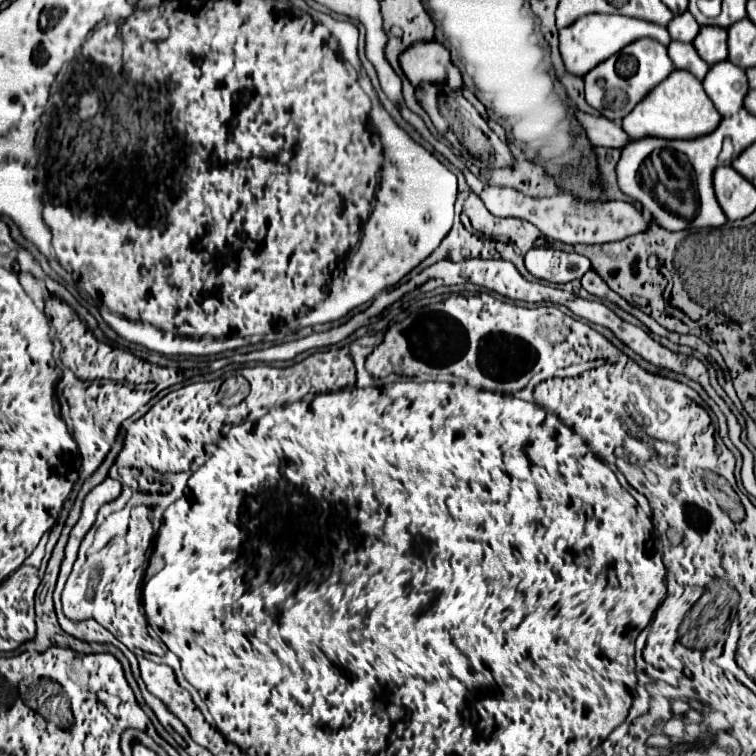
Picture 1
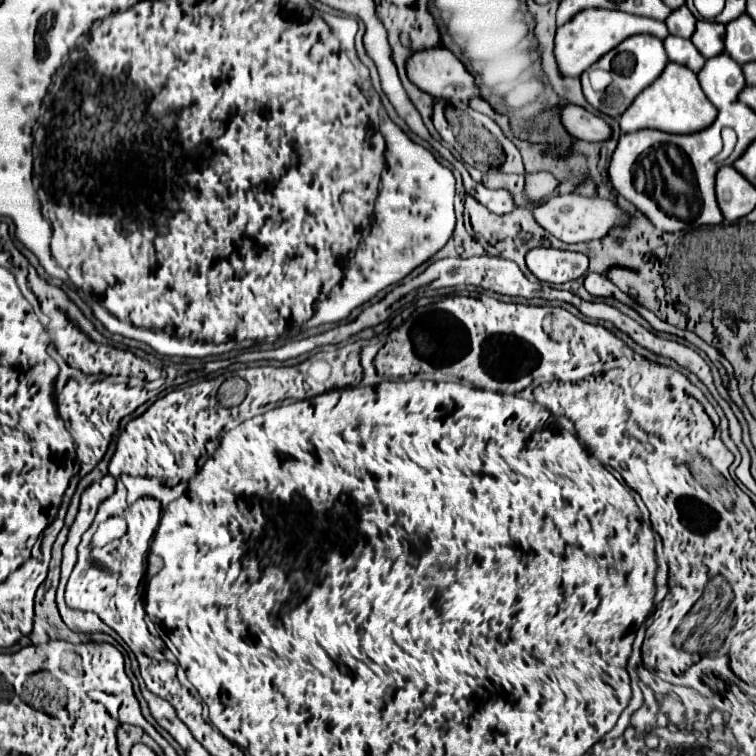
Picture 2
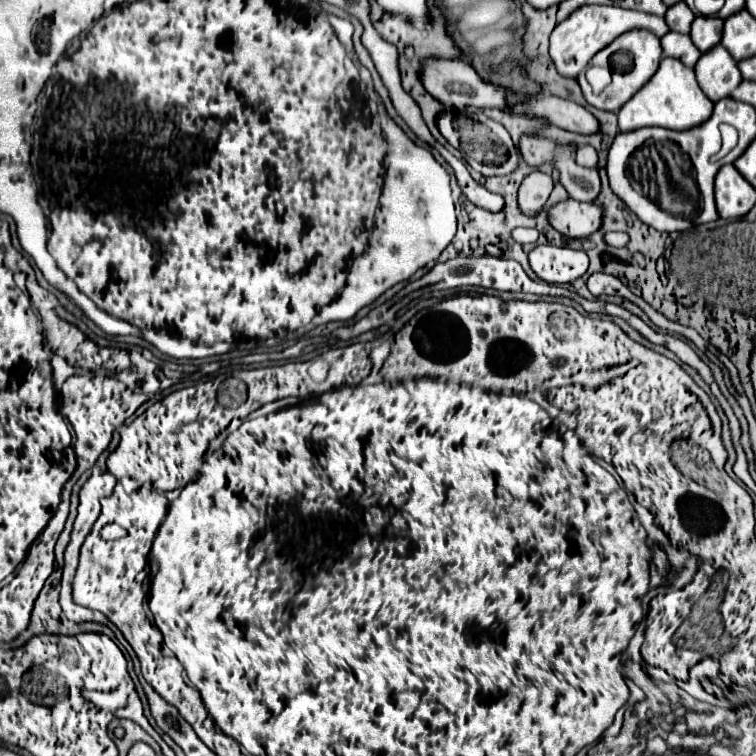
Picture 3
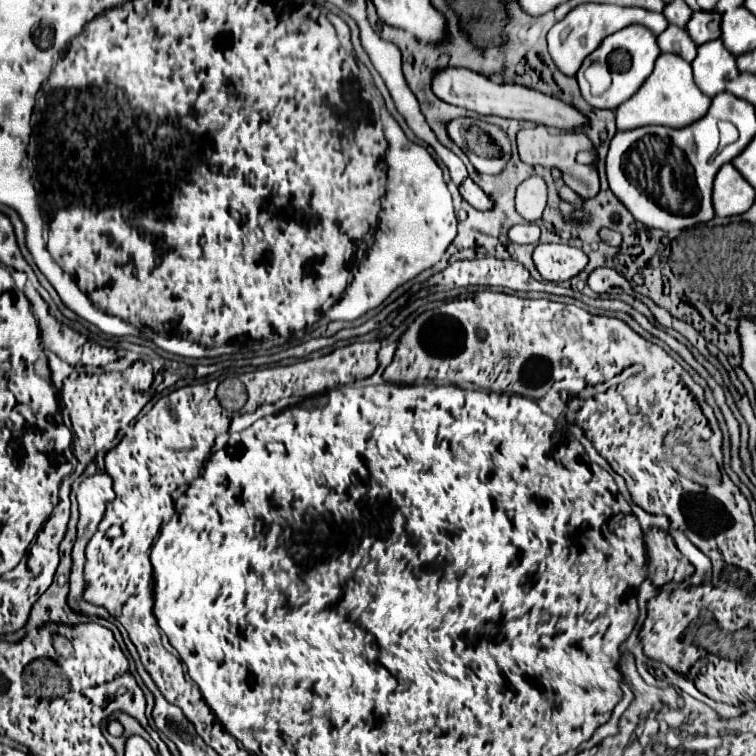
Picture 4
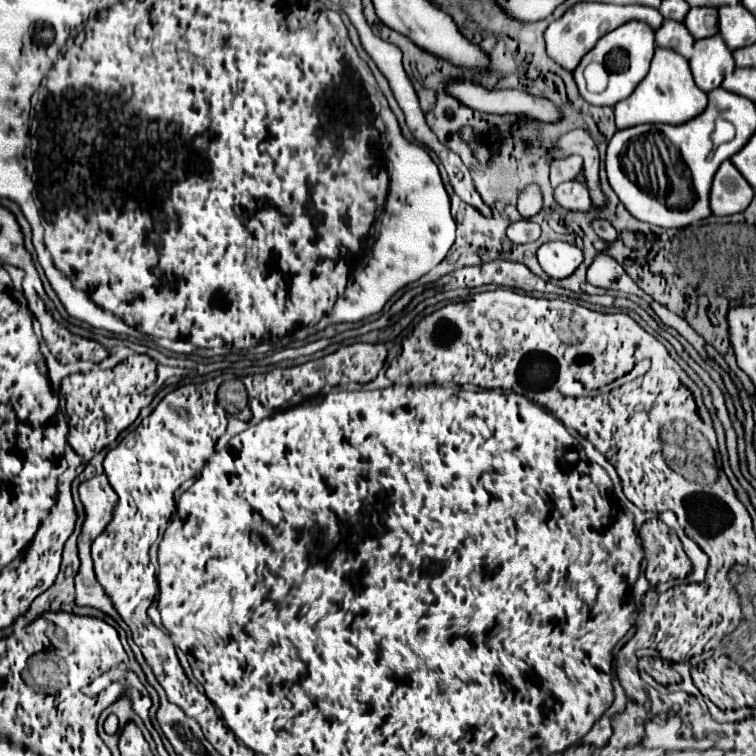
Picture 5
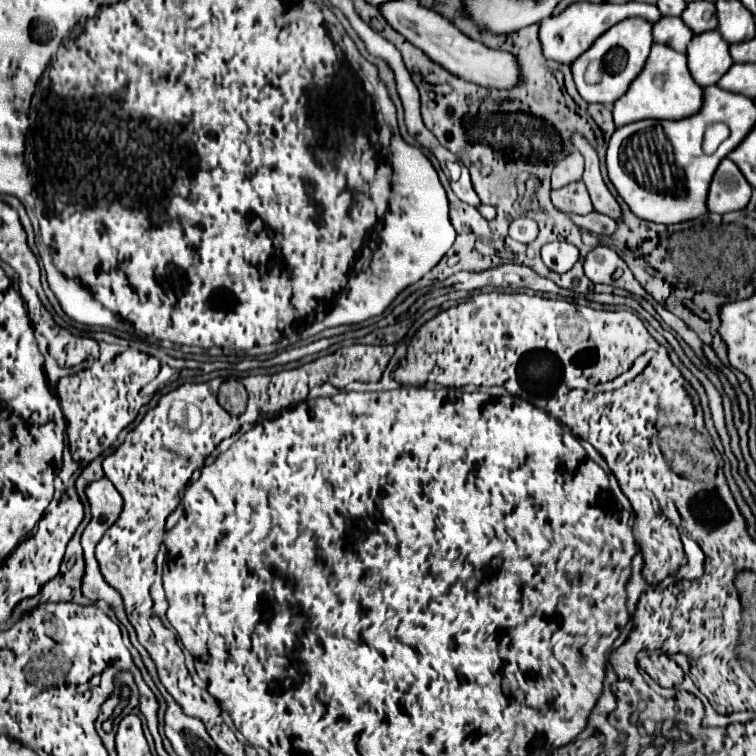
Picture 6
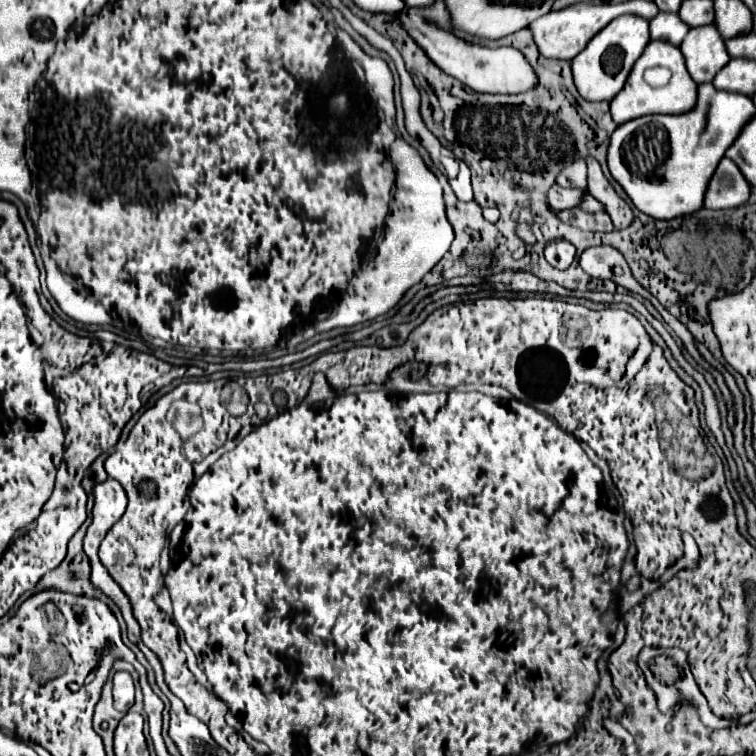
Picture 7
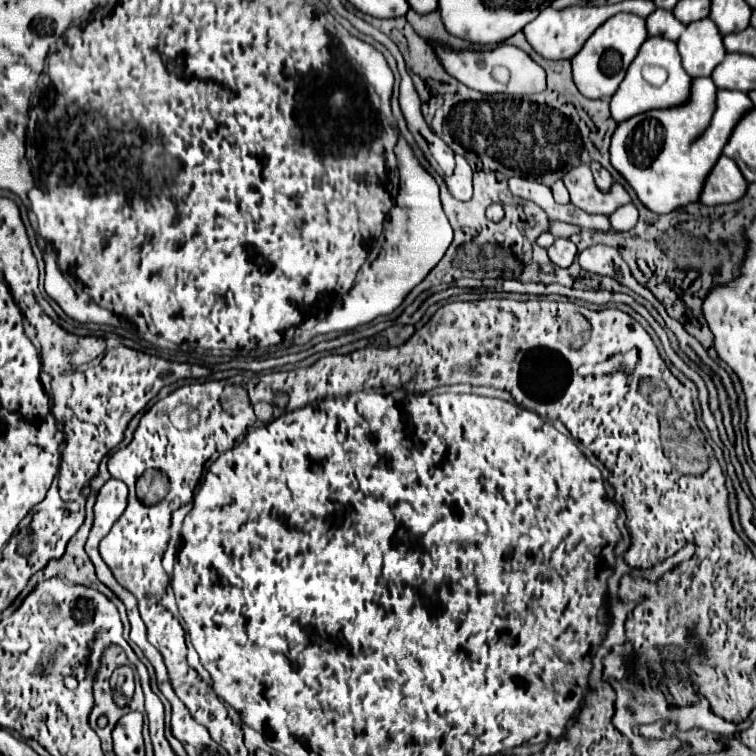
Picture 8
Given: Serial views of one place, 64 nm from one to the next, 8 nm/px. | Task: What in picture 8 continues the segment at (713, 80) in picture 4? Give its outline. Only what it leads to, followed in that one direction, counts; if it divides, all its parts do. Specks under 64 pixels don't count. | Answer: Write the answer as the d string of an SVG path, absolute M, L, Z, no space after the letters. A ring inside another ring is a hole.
M698 20L696 24L686 26L678 40L678 50L684 62L684 70L692 78L710 76L726 56L722 34L712 20Z

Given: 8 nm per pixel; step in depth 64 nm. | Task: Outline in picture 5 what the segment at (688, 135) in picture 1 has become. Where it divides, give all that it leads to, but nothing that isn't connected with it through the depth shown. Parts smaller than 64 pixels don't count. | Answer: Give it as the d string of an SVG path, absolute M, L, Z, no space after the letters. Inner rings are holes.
M658 48L656 56L652 60L652 68L650 68L648 76L640 82L640 88L636 88L636 92L632 96L628 96L628 100L622 100L620 104L616 104L616 108L614 108L616 126L618 126L618 130L638 126L644 122L676 126L676 124L684 124L684 122L696 118L698 114L702 114L706 104L708 104L706 92L700 92L700 88L696 88L688 60L684 56L680 56L678 52Z

